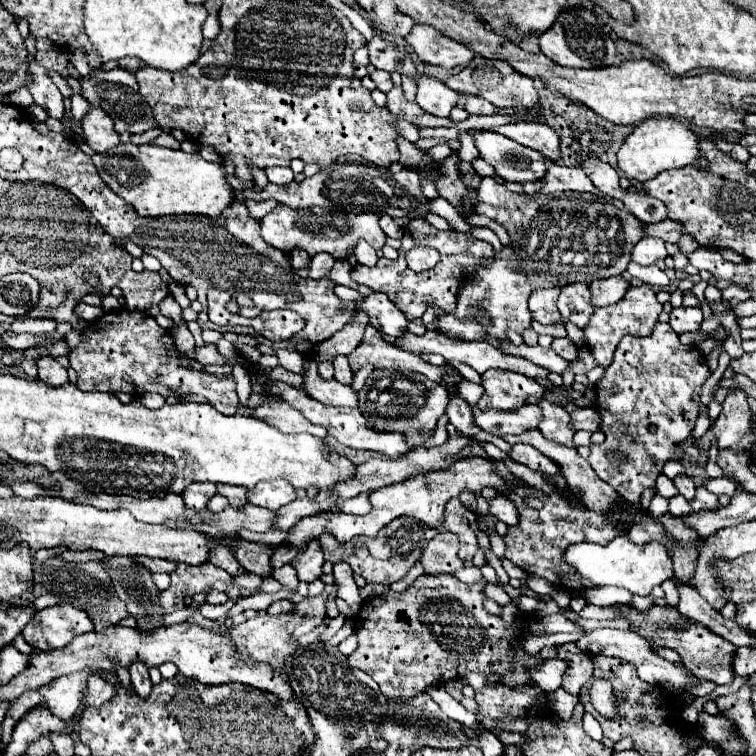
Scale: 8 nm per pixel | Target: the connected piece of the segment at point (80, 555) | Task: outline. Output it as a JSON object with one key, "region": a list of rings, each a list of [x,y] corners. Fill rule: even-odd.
{"region":[[[65,551],[65,555],[61,555],[65,561],[73,561],[73,563],[85,563],[91,559],[105,559],[105,555],[101,551]]]}

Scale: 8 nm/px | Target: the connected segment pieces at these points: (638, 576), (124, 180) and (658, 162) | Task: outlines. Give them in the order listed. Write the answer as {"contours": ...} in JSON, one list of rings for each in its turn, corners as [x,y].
{"contours":[[[[623,535],[615,537],[609,545],[577,543],[565,549],[563,559],[587,581],[593,585],[613,585],[629,589],[637,595],[649,595],[655,585],[661,585],[665,579],[673,577],[673,563],[661,543],[635,545],[629,543]]],[[[119,143],[117,147],[95,153],[93,163],[99,177],[141,217],[163,215],[209,215],[217,217],[233,201],[231,187],[225,181],[225,171],[219,163],[209,163],[201,155],[187,155],[159,145],[133,145]]],[[[651,117],[637,125],[633,133],[623,141],[619,153],[617,153],[617,163],[619,169],[625,177],[637,179],[637,181],[647,181],[659,175],[661,171],[667,169],[679,169],[685,165],[697,165],[697,167],[707,167],[705,159],[703,163],[697,163],[699,159],[699,137],[689,131],[681,121],[673,117]]]]}

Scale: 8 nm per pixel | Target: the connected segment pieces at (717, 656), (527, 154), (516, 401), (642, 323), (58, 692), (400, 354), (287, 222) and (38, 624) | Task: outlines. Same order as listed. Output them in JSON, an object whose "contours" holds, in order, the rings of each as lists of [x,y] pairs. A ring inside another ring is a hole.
{"contours":[[[[653,605],[647,613],[637,613],[631,607],[623,607],[623,617],[627,617],[633,625],[633,629],[637,633],[641,633],[641,637],[645,639],[653,639],[659,645],[671,647],[679,653],[681,661],[685,663],[685,667],[689,667],[689,671],[693,671],[693,675],[697,675],[699,679],[707,679],[713,681],[717,685],[727,685],[733,681],[733,655],[737,651],[737,647],[733,647],[733,643],[727,643],[725,639],[721,639],[719,635],[715,635],[713,631],[709,631],[703,625],[697,623],[685,623],[681,625],[681,615],[675,611],[675,607],[659,607]]],[[[479,131],[475,135],[475,145],[481,157],[491,163],[499,177],[513,183],[541,181],[547,163],[539,151],[521,147],[519,143],[491,131]]],[[[489,369],[481,375],[481,385],[485,387],[483,397],[477,407],[499,409],[499,411],[515,411],[529,403],[539,403],[549,391],[557,389],[555,385],[539,385],[535,379],[529,379],[521,373],[511,373],[503,369]]],[[[649,285],[629,287],[627,295],[621,301],[617,301],[613,305],[607,305],[607,307],[599,307],[593,313],[593,319],[591,319],[589,327],[585,329],[587,345],[589,345],[591,353],[593,353],[593,357],[597,359],[597,363],[607,367],[613,361],[613,351],[617,349],[621,337],[625,337],[625,335],[639,335],[639,337],[651,335],[661,311],[663,311],[663,307],[657,301],[655,291]]],[[[85,673],[67,675],[65,679],[57,679],[57,683],[49,683],[49,687],[41,687],[39,693],[45,697],[49,711],[61,719],[71,719],[85,703],[87,677]]],[[[367,325],[365,337],[363,337],[359,349],[349,353],[349,365],[353,371],[357,371],[365,365],[373,365],[375,369],[395,369],[395,371],[401,369],[401,371],[409,371],[409,373],[421,373],[421,375],[433,379],[435,383],[443,383],[443,379],[449,373],[457,373],[461,377],[461,373],[449,363],[431,365],[431,363],[423,361],[421,357],[405,353],[399,347],[387,343],[373,325]]],[[[277,205],[271,213],[267,213],[261,219],[261,237],[269,245],[273,245],[285,253],[289,253],[295,247],[301,247],[311,257],[321,251],[327,251],[335,259],[345,259],[347,249],[357,245],[359,239],[365,239],[375,249],[381,249],[385,245],[385,233],[381,231],[377,221],[379,221],[379,217],[375,213],[361,213],[361,215],[331,213],[331,215],[323,217],[323,213],[317,213],[315,209],[291,209],[287,205]]],[[[63,603],[37,611],[25,625],[23,637],[37,651],[53,651],[67,647],[77,635],[89,631],[93,631],[93,623],[85,611]]]]}

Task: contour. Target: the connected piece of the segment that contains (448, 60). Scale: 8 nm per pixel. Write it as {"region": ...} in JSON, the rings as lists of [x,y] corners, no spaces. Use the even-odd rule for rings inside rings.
{"region":[[[413,25],[405,41],[411,47],[411,51],[419,55],[421,61],[431,65],[441,65],[447,69],[469,65],[475,57],[475,53],[469,51],[467,45],[455,39],[447,39],[445,35],[437,33],[437,29],[429,25]]]}

